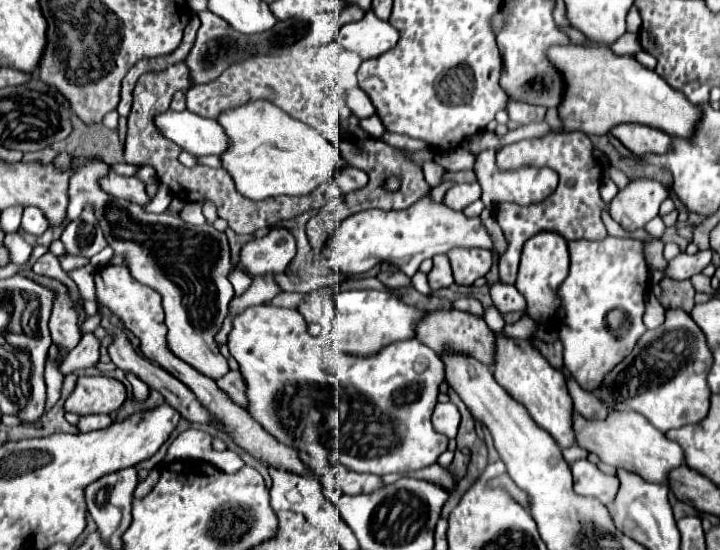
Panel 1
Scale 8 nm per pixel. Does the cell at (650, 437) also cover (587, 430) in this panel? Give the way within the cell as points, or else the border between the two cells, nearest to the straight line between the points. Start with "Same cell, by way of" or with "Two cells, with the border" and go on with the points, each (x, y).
Same cell, by way of (618, 436)

